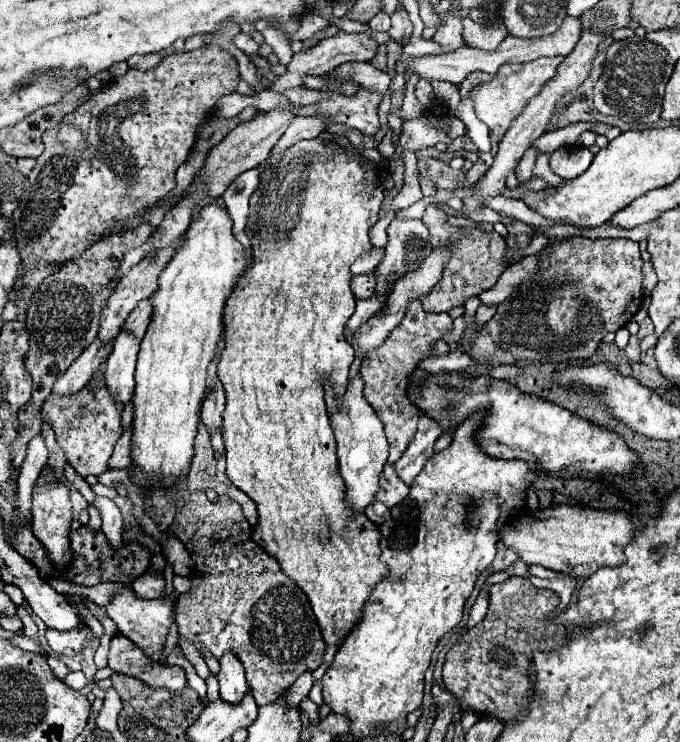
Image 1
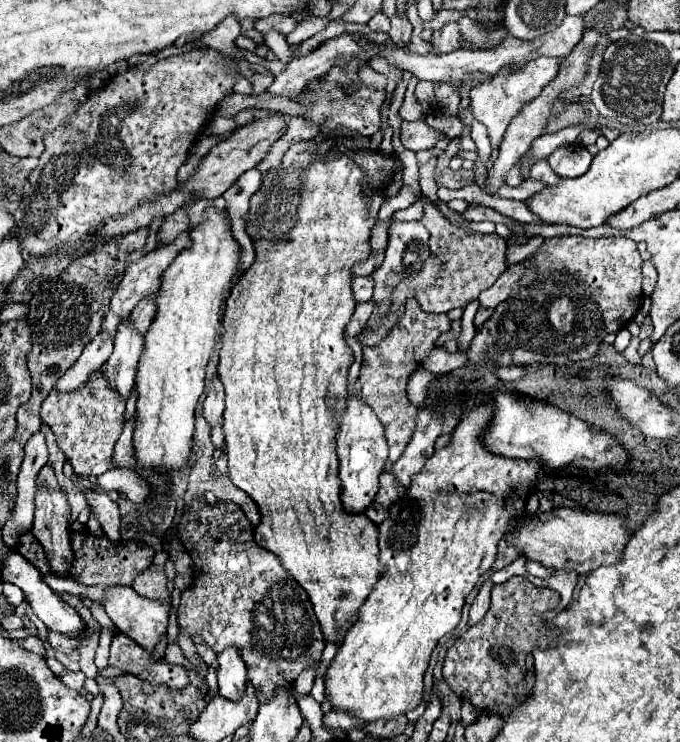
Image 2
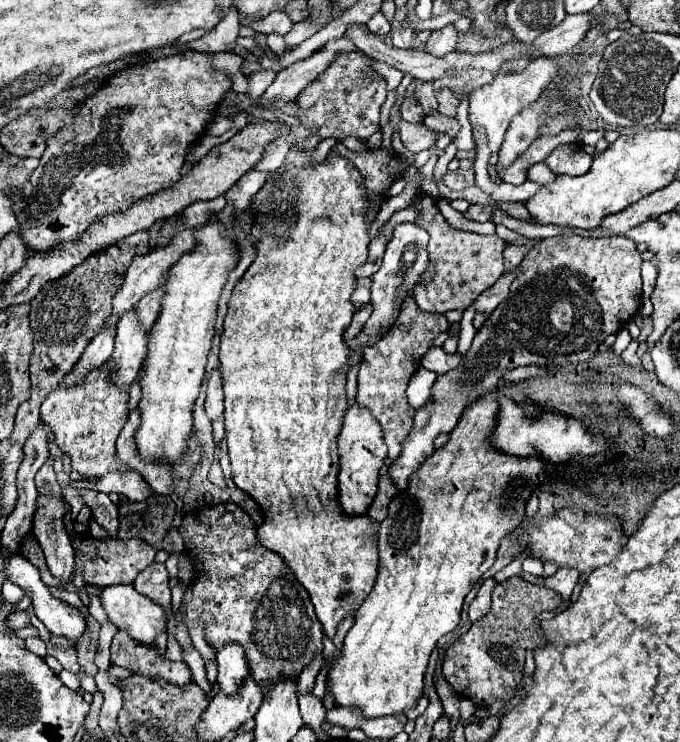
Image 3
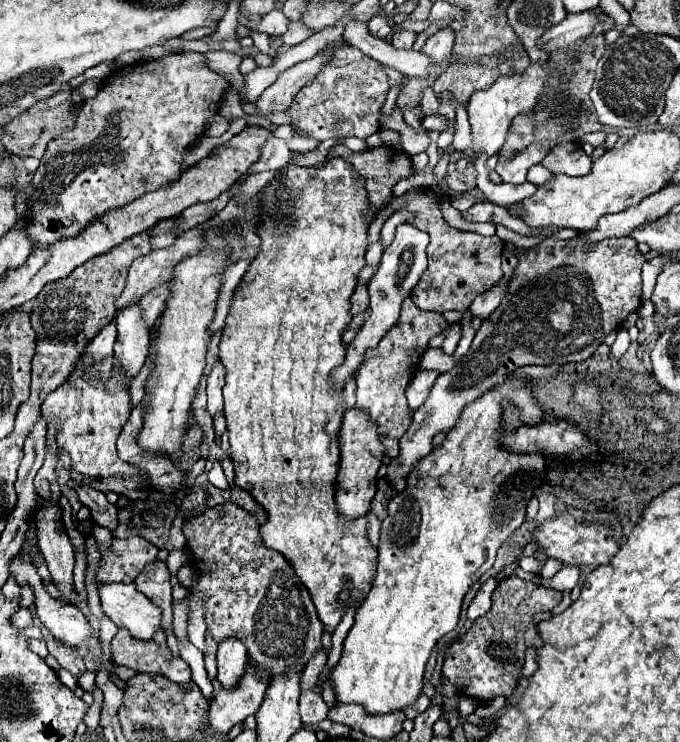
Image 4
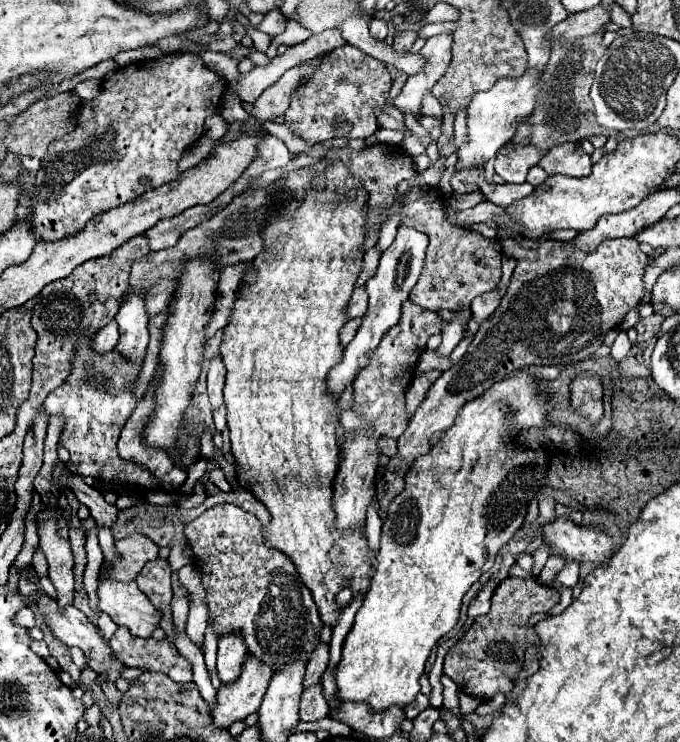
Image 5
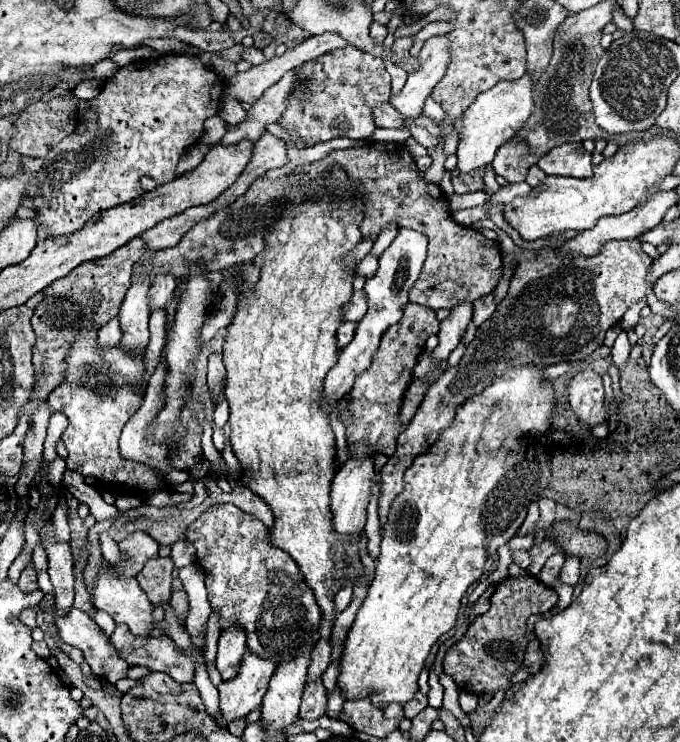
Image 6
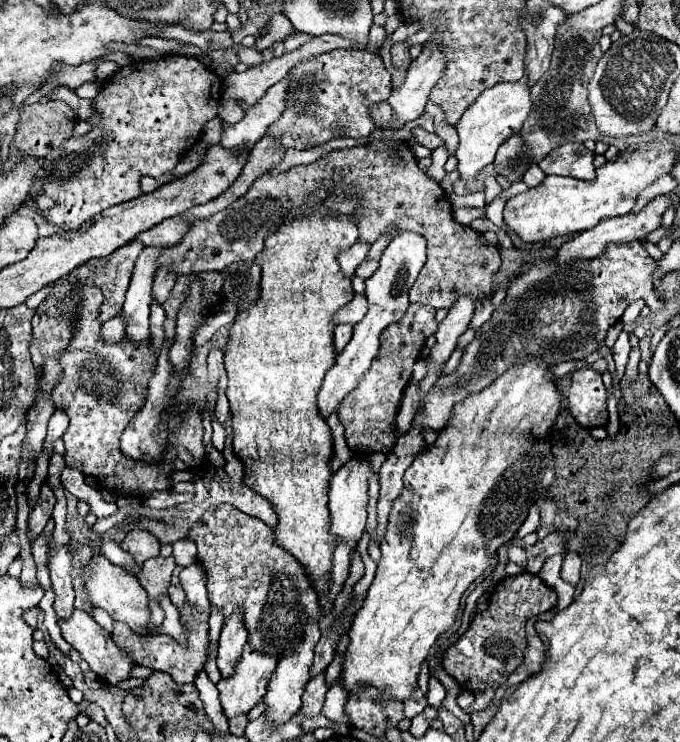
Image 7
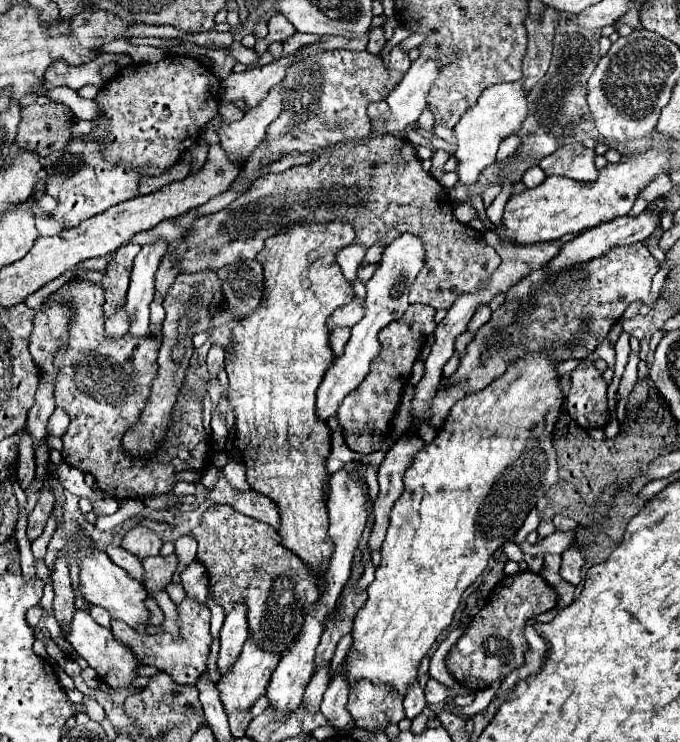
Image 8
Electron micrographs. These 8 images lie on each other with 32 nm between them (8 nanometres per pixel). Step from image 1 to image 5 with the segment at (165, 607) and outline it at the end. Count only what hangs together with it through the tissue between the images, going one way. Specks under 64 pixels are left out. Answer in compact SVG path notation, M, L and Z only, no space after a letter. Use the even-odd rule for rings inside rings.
M104 572L98 578L98 608L106 612L118 626L128 626L132 636L150 638L158 626L156 608L146 594L132 582L118 582Z

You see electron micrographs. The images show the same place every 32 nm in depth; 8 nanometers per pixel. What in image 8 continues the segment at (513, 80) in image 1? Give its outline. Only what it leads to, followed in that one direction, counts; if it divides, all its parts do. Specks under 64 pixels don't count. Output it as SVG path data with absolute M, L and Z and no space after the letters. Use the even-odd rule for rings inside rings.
M522 80L510 82L510 84L496 84L480 94L476 106L472 106L454 128L456 138L458 138L456 174L462 184L466 184L466 186L476 184L480 172L496 160L500 142L506 136L516 134L520 130L520 124L526 118L526 114L528 114L528 102L526 102L526 92L522 86Z

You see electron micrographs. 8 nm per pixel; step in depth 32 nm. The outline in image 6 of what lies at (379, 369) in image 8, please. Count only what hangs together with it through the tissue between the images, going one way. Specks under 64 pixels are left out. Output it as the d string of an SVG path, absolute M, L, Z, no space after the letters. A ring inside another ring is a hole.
M410 302L400 322L390 326L382 334L382 342L376 356L372 358L372 366L360 376L360 380L356 380L346 400L348 406L344 412L352 416L352 424L346 428L346 438L350 446L356 442L368 442L376 452L392 456L396 448L396 438L404 430L404 426L400 426L398 422L404 390L412 382L412 368L418 362L418 356L422 354L428 336L436 334L438 326L440 322L436 320L436 312L432 308Z

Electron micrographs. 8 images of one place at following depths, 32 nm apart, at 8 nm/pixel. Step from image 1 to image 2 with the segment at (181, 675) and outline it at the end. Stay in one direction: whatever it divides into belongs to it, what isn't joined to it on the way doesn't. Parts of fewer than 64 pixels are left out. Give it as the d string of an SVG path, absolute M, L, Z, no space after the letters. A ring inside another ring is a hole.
M116 632L110 646L110 666L122 668L128 674L136 674L152 684L166 684L172 688L184 688L188 680L188 670L182 664L170 664L166 658L156 658L152 652L144 650L124 632Z

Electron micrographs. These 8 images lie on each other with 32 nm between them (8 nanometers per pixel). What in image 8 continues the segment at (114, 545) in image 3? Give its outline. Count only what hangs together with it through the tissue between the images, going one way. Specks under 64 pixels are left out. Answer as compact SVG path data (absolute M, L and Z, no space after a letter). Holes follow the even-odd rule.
M134 526L126 532L122 548L132 552L134 556L146 558L146 556L158 556L162 548L162 540L146 526Z

